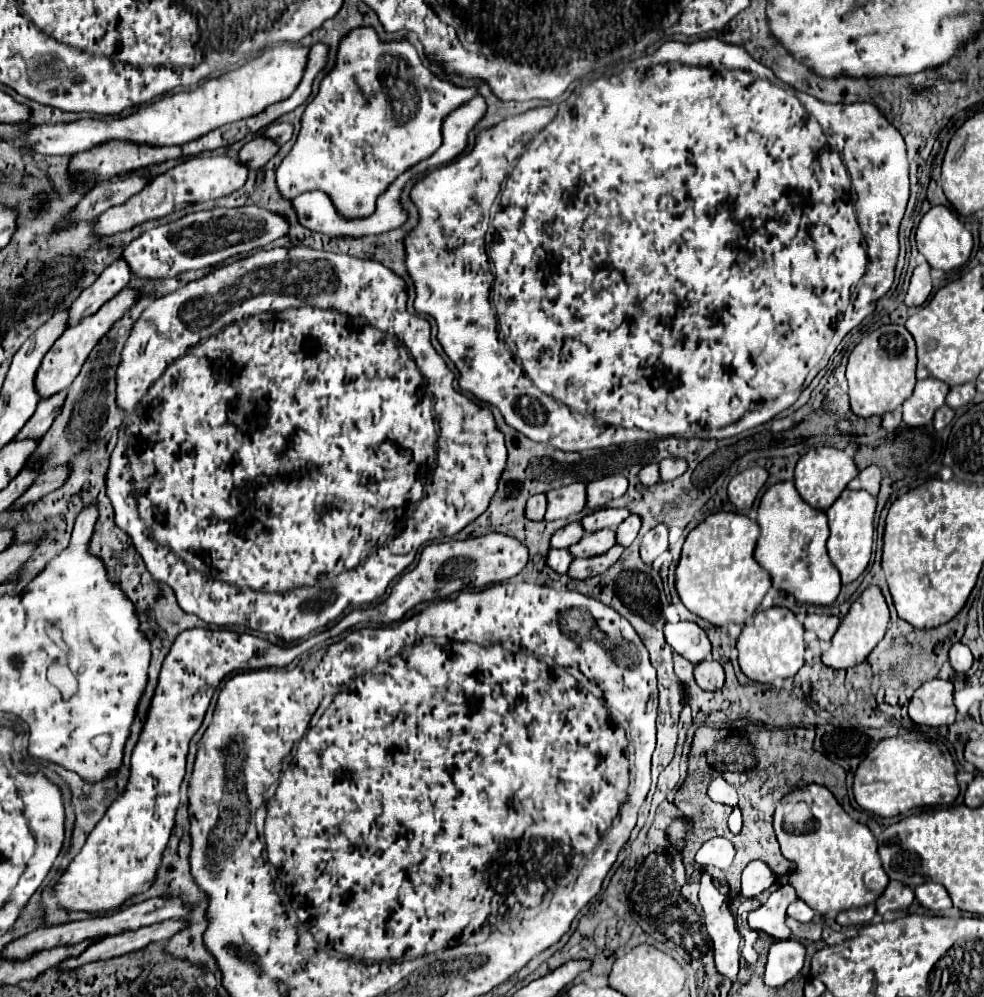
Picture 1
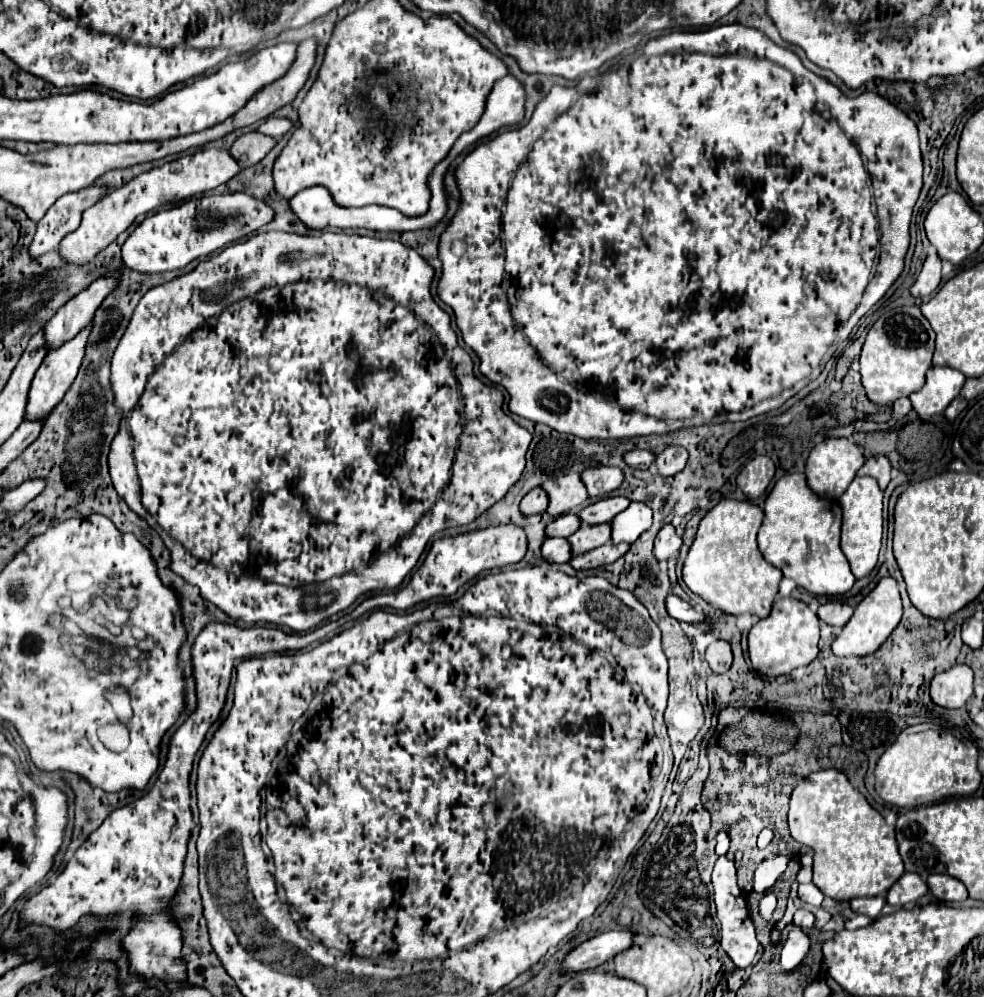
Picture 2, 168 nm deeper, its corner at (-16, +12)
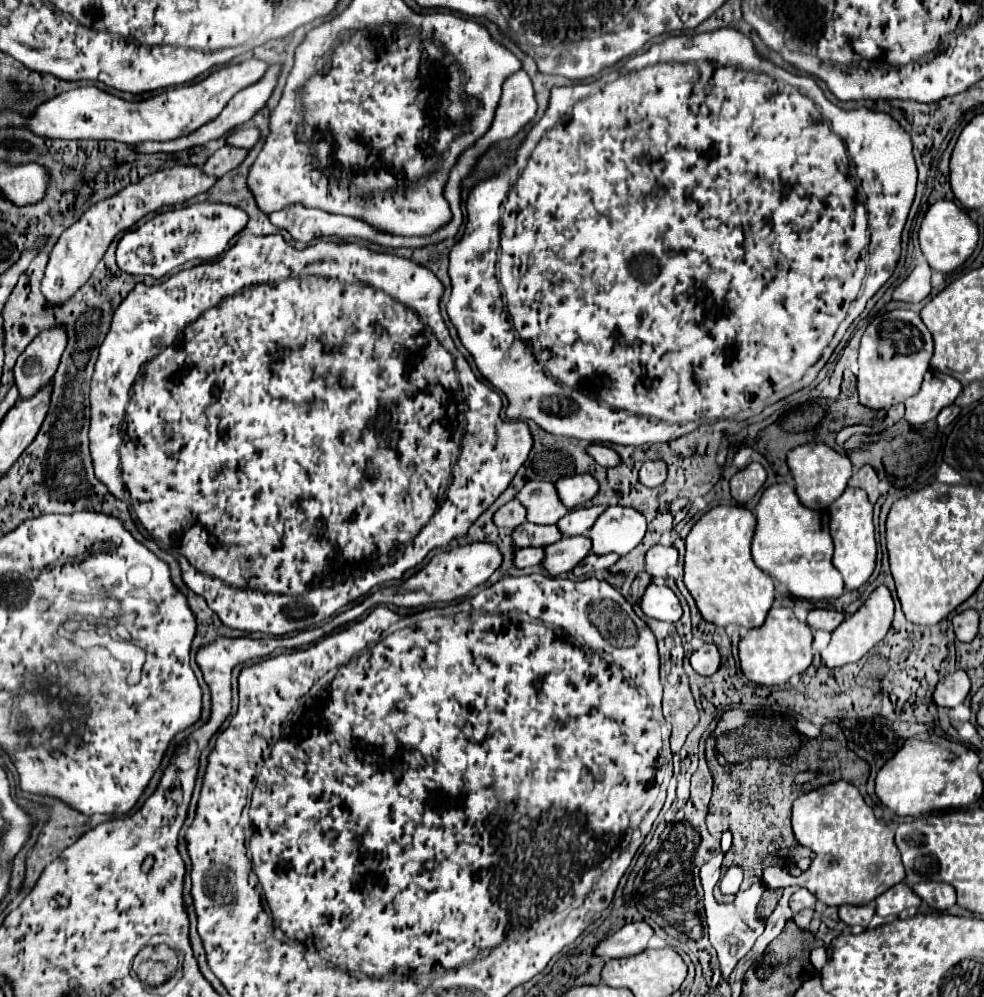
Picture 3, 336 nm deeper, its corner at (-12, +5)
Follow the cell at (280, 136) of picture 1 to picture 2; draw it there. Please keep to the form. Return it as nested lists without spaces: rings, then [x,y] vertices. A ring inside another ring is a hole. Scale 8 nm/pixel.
[[[268,118],[260,124],[258,132],[266,134],[266,136],[272,136],[272,138],[282,138],[284,134],[288,134],[296,124],[288,118]]]

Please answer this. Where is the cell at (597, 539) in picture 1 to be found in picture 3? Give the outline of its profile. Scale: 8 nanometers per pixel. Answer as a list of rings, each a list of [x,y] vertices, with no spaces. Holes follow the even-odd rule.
[[[586,535],[562,537],[562,541],[556,541],[544,547],[542,567],[550,575],[568,573],[590,553],[590,547],[592,547],[592,541]]]

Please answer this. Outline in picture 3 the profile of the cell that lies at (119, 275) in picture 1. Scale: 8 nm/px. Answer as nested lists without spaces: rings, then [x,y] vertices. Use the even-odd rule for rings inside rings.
[[[62,327],[42,331],[18,357],[14,365],[14,383],[20,399],[28,399],[48,385],[54,377],[60,355],[66,347],[66,331]]]

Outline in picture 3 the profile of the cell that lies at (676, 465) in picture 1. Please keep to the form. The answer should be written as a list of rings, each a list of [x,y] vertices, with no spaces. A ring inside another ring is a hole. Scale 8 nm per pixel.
[[[656,459],[656,461],[646,461],[640,469],[640,483],[646,487],[658,487],[666,479],[666,463]]]

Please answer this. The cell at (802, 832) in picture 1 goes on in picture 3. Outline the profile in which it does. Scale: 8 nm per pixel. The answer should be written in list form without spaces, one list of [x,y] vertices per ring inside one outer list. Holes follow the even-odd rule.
[[[848,781],[828,783],[800,795],[792,807],[792,829],[796,839],[816,853],[816,859],[800,877],[792,876],[785,867],[766,867],[762,882],[768,888],[806,887],[822,903],[840,907],[874,901],[892,885],[904,881],[904,865],[894,843],[894,831],[876,821],[872,807]]]

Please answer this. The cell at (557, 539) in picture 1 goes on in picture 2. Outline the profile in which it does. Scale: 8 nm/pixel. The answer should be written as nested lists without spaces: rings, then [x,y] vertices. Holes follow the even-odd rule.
[[[564,514],[564,516],[558,516],[554,522],[548,524],[546,534],[548,536],[568,538],[568,536],[572,536],[580,528],[580,524],[582,524],[580,516],[576,516],[576,514]]]

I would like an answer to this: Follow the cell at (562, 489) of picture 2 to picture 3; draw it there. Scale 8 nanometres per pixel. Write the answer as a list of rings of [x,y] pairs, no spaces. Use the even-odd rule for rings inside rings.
[[[530,481],[526,483],[516,499],[526,509],[526,521],[536,525],[554,525],[560,517],[568,513],[562,501],[556,495],[554,483],[548,481]]]

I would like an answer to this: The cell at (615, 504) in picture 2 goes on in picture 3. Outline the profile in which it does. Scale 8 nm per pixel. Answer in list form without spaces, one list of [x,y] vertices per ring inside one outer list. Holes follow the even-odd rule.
[[[580,507],[580,509],[572,509],[568,511],[564,517],[560,517],[560,521],[556,523],[556,527],[560,529],[562,537],[572,537],[572,535],[584,535],[596,521],[596,517],[604,511],[606,507]]]

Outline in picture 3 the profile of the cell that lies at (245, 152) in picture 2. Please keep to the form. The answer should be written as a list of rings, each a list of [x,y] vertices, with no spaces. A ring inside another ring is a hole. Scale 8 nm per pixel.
[[[224,145],[222,149],[218,149],[218,151],[202,165],[202,171],[204,171],[206,175],[210,175],[210,177],[222,177],[222,175],[226,175],[230,169],[234,169],[236,165],[240,165],[244,157],[246,157],[246,149]]]

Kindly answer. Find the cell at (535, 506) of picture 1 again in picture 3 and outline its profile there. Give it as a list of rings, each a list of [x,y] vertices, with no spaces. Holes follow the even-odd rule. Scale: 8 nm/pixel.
[[[512,499],[506,505],[502,505],[498,509],[498,513],[494,515],[494,523],[498,527],[506,527],[506,529],[514,529],[514,527],[518,527],[524,521],[526,521],[526,511],[524,511],[522,505],[516,503],[516,499]]]

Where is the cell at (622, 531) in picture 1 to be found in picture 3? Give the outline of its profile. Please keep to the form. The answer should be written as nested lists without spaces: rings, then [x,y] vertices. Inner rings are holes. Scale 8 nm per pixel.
[[[608,507],[596,519],[596,525],[592,525],[588,537],[592,541],[592,553],[596,555],[626,555],[642,541],[644,533],[646,519],[640,511],[632,507]]]

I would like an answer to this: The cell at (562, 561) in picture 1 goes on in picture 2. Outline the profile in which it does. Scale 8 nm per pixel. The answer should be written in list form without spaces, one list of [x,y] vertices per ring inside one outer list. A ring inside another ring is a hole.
[[[546,538],[542,544],[542,556],[554,564],[566,564],[572,558],[572,548],[568,546],[566,538]]]

